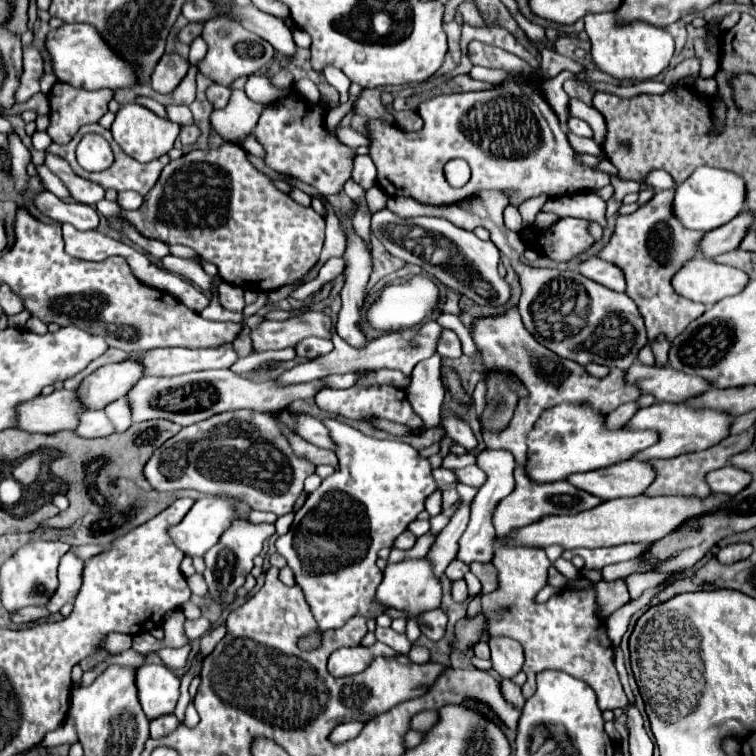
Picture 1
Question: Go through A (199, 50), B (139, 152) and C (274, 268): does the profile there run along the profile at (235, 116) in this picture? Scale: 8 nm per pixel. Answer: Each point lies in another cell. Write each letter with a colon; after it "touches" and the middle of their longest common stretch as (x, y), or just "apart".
A: apart
B: apart
C: touches (232, 142)

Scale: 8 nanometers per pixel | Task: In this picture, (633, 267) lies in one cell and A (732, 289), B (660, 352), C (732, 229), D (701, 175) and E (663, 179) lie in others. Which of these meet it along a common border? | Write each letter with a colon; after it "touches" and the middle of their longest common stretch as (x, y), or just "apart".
A: touches (682, 295)
B: touches (662, 337)
C: touches (700, 245)
D: touches (678, 219)
E: touches (664, 189)

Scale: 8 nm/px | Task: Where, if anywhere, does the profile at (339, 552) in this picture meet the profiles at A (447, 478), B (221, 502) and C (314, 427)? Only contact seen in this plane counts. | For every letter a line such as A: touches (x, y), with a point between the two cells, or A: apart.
A: touches (435, 479)
B: apart
C: touches (330, 435)

